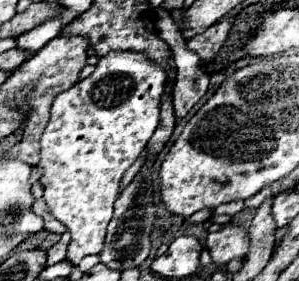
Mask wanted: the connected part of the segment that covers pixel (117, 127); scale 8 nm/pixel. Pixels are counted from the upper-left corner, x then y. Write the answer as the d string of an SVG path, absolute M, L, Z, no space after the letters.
M134 50L108 52L96 64L90 78L76 82L70 90L62 92L52 104L50 122L42 134L40 164L44 176L44 200L50 212L66 224L72 234L66 260L78 264L88 254L98 254L104 246L106 226L112 218L114 202L120 194L120 180L132 162L146 148L152 132L160 124L160 98L164 94L166 70L152 62L148 56Z

